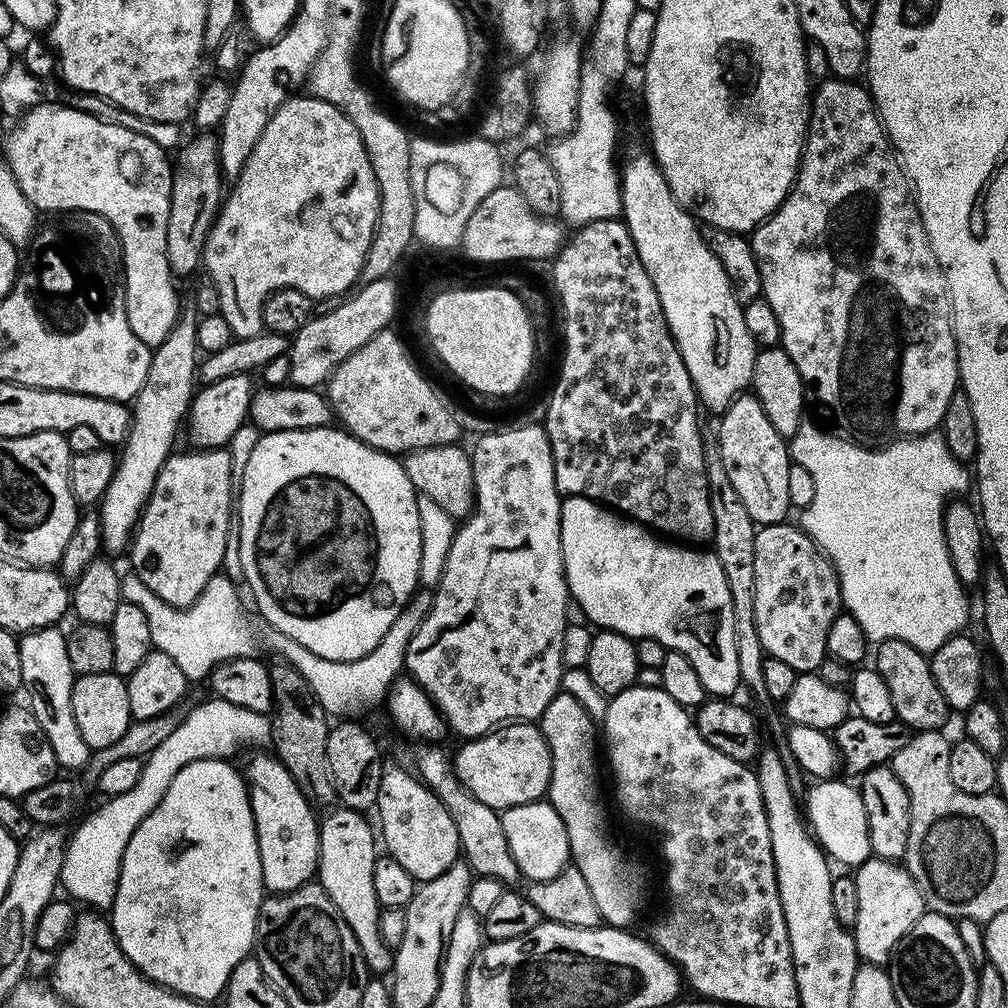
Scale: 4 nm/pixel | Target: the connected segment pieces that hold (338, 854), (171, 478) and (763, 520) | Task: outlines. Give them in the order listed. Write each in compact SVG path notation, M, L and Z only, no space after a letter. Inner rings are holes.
M336 806L320 825L320 866L318 883L326 890L330 902L342 914L346 926L354 934L362 950L369 973L386 974L393 971L393 949L383 940L380 929L381 907L378 894L374 894L374 866L378 855L378 836L368 825L364 816L359 816L352 806ZM344 807L344 808L340 808ZM376 835L376 836L375 836Z
M227 447L205 448L203 450L191 450L192 452L180 452L168 457L168 460L162 466L158 478L152 487L148 501L144 504L144 509L140 512L140 519L137 520L135 529L130 541L130 547L127 549L126 556L132 559L131 571L136 574L145 586L149 587L162 600L172 607L187 608L189 604L202 594L203 588L209 582L212 576L221 571L220 563L224 560L224 555L228 552L228 523L234 520L234 476L232 480L232 456L228 453Z
M744 392L737 396L725 408L720 419L722 420L718 430L719 445L717 447L723 460L726 474L729 475L731 486L734 487L734 490L737 490L747 506L747 512L757 525L783 523L790 506L790 466L792 467L791 451L785 437L775 435L769 436L770 438L760 439L760 436L765 433L773 433L773 427L770 420L766 418L761 403L750 392Z

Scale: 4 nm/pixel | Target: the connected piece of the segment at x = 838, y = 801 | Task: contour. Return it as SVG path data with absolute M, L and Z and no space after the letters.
M828 778L823 782L813 783L807 789L806 820L816 843L835 863L837 860L840 864L859 866L872 856L870 834L866 826L866 806L862 806L859 787L852 785L851 788L846 781L836 779Z

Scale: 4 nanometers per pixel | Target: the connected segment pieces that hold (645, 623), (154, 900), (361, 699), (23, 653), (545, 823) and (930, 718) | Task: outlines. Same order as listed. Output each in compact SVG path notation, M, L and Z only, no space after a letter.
M607 506L588 507L592 508L582 509L577 516L568 517L568 514L564 514L560 518L560 541L562 542L562 554L564 555L564 577L568 579L568 590L575 607L577 604L589 616L587 619L597 629L620 632L623 636L635 638L636 640L654 638L658 642L662 642L665 648L674 652L680 652L686 658L690 658L690 666L694 666L694 671L698 674L698 678L702 678L702 686L709 697L731 697L733 695L731 692L735 688L739 689L742 684L740 671L738 670L738 646L734 638L734 610L730 602L730 590L726 586L726 574L722 574L722 566L718 562L715 551L699 552L701 550L699 547L681 546L679 543L669 542L667 539L653 534L645 525L637 524L631 518L625 518Z
M224 758L199 760L190 762L190 766L182 766L182 770L178 770L178 774L174 774L162 802L158 802L156 809L140 823L138 830L134 830L134 834L126 846L126 854L122 858L120 867L118 890L110 909L112 934L120 949L126 954L126 958L130 958L132 965L147 980L152 980L171 992L177 992L180 996L188 996L191 1000L201 1002L214 999L219 992L221 995L227 989L228 979L234 966L238 966L238 962L249 959L256 943L256 919L260 902L266 895L256 827L252 817L252 807L248 801L248 786L243 775L237 769L235 772L228 763L229 761Z
M417 591L399 609L397 617L386 630L386 634L382 634L378 646L374 646L374 650L370 650L370 654L357 660L327 660L306 650L306 646L294 642L294 638L278 631L271 633L272 637L269 638L268 644L280 655L277 657L283 658L298 670L298 674L302 674L302 678L308 683L308 689L314 694L316 701L324 707L324 711L328 713L329 717L348 718L351 717L348 716L351 712L360 712L363 708L372 708L375 704L383 702L384 695L387 694L388 687L391 686L396 675L405 671L404 659L410 638L414 636L418 626L431 609L432 592Z
M50 626L25 633L20 639L19 657L22 663L23 685L30 692L31 712L47 736L61 769L81 771L88 763L92 750L86 746L73 716L73 682L75 672L70 666L66 649L67 635L60 628Z
M547 802L519 804L500 812L502 830L506 832L506 842L510 846L510 854L514 854L514 862L525 881L549 880L554 878L563 868L569 867L568 835L562 818L552 805Z
M881 640L875 648L874 667L878 674L882 674L886 690L890 690L890 702L894 702L896 719L916 732L943 729L943 724L950 717L950 709L946 698L942 698L942 690L938 690L938 682L934 682L929 657L901 640Z

